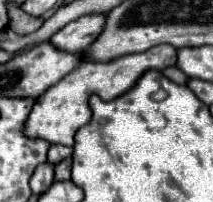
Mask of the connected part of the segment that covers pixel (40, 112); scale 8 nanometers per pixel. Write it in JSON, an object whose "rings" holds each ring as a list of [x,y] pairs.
{"rings":[[[153,46],[153,50],[147,50],[145,54],[129,54],[125,58],[115,58],[113,62],[81,62],[77,70],[69,72],[65,78],[61,78],[57,84],[45,90],[41,98],[37,98],[25,124],[25,132],[33,138],[41,136],[51,144],[73,146],[75,132],[91,120],[92,113],[88,104],[91,94],[97,94],[101,100],[115,100],[117,96],[131,90],[143,72],[147,70],[163,72],[167,66],[175,64],[177,48],[173,46]]]}

